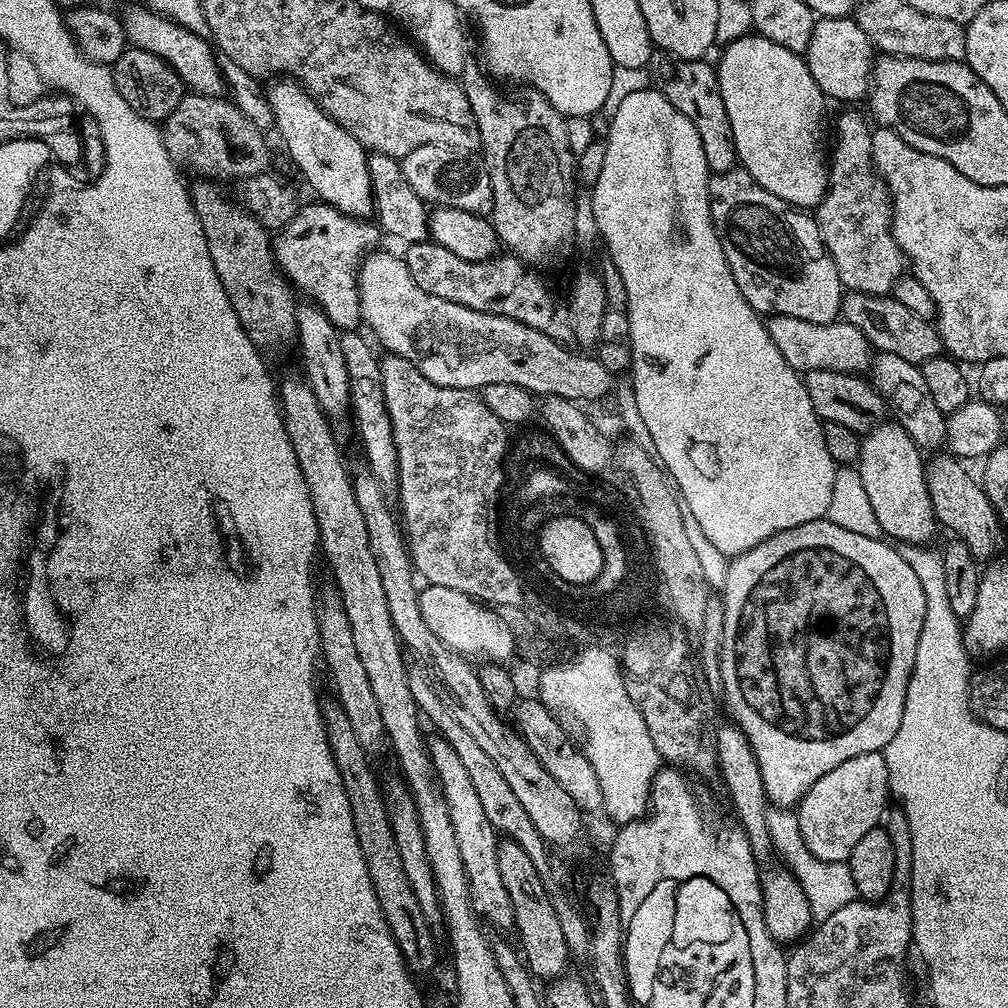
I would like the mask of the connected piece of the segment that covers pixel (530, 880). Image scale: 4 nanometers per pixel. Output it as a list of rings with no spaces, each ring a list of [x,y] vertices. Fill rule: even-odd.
[[[504,838],[499,841],[498,871],[502,873],[502,882],[506,885],[506,894],[510,894],[510,903],[514,906],[515,935],[520,935],[522,959],[528,965],[529,972],[537,981],[555,981],[561,977],[570,957],[566,938],[562,938],[562,925],[558,922],[558,914],[554,914],[552,892],[546,881],[534,870],[534,862],[514,841]]]

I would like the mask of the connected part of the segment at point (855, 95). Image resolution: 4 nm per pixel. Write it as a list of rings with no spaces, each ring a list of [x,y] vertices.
[[[821,16],[817,19],[810,34],[810,46],[806,53],[808,69],[818,82],[818,90],[824,92],[829,101],[860,100],[869,95],[874,67],[874,45],[872,39],[858,26],[855,19],[839,16],[830,18]]]

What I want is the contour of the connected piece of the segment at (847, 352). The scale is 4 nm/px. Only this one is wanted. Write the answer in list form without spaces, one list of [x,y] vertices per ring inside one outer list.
[[[770,316],[766,320],[770,338],[774,338],[774,346],[782,350],[782,358],[790,362],[795,372],[806,373],[810,370],[838,370],[839,372],[850,372],[853,374],[864,374],[869,371],[874,359],[874,349],[868,339],[849,320],[837,318],[830,324],[819,324],[818,322],[802,322],[802,318],[790,318],[789,316]]]

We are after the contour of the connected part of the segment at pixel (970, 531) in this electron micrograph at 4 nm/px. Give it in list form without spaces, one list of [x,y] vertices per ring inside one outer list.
[[[951,454],[933,455],[924,469],[926,486],[930,490],[932,505],[936,511],[936,522],[941,529],[949,528],[955,539],[963,541],[977,562],[988,562],[1000,548],[1000,515],[984,492],[983,483],[967,472],[965,461]]]

